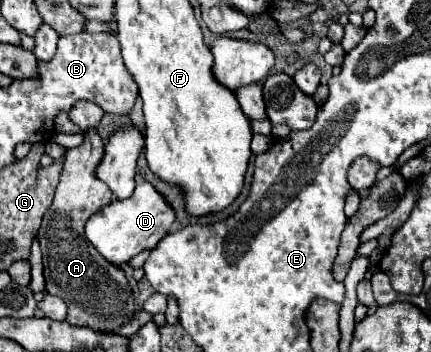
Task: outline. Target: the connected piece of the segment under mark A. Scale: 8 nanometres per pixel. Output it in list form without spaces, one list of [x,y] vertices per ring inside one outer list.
[[[96,129],[84,131],[82,145],[66,149],[64,171],[56,187],[54,203],[42,219],[38,241],[42,247],[46,291],[66,301],[68,321],[72,325],[86,325],[94,331],[110,333],[124,325],[136,307],[124,271],[116,265],[108,265],[108,261],[104,261],[104,257],[100,257],[100,253],[96,253],[96,249],[92,249],[84,237],[84,221],[88,221],[92,213],[100,211],[104,205],[108,205],[108,201],[112,201],[112,191],[108,185],[104,185],[94,175],[102,155],[104,141]]]

